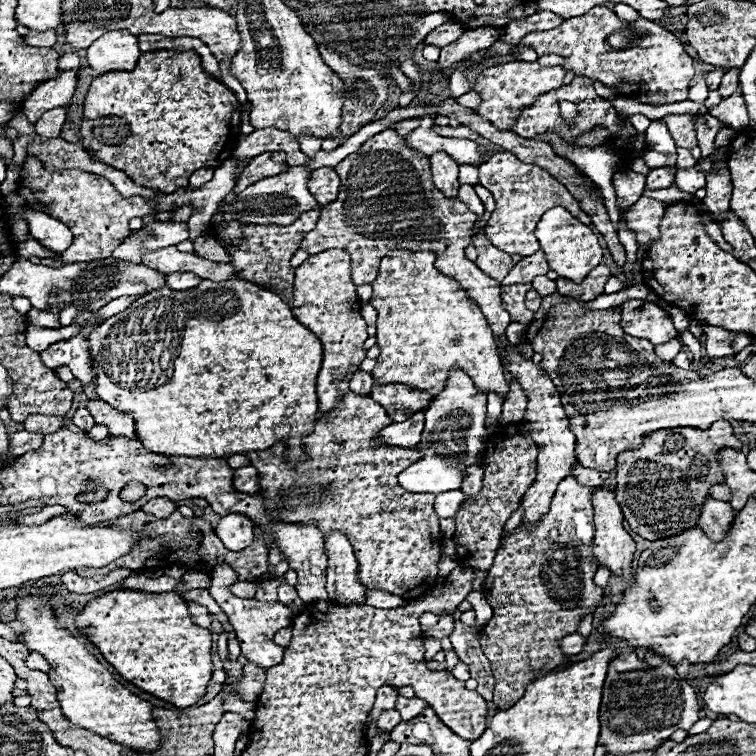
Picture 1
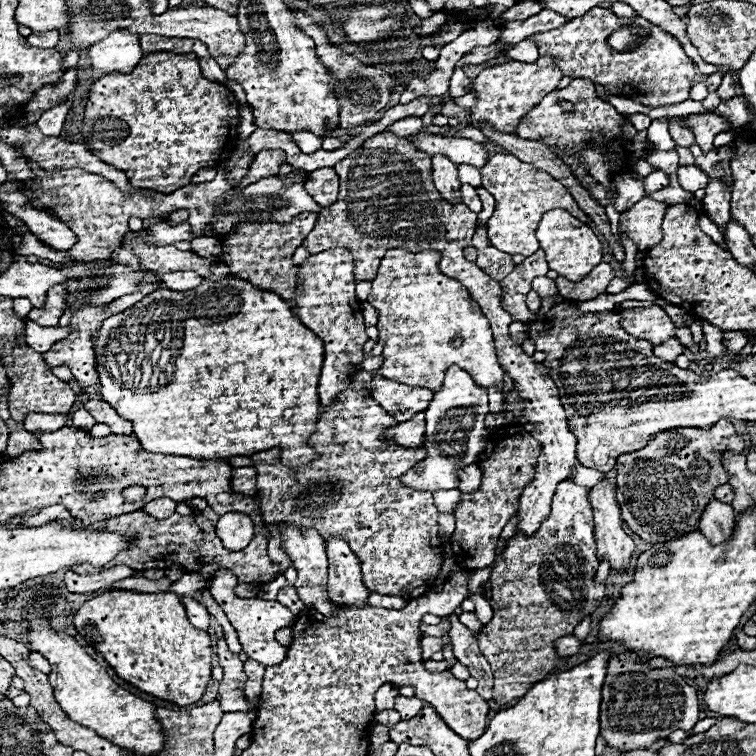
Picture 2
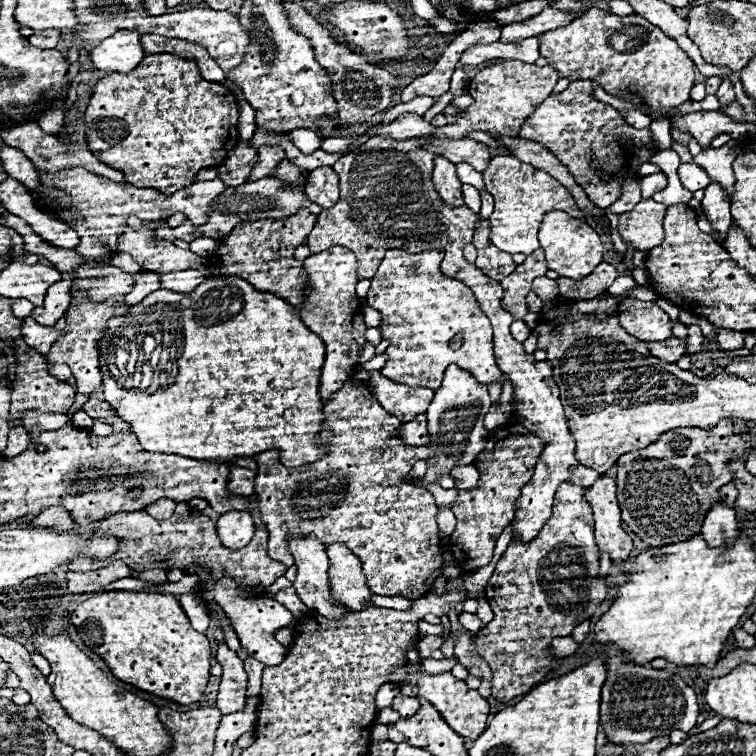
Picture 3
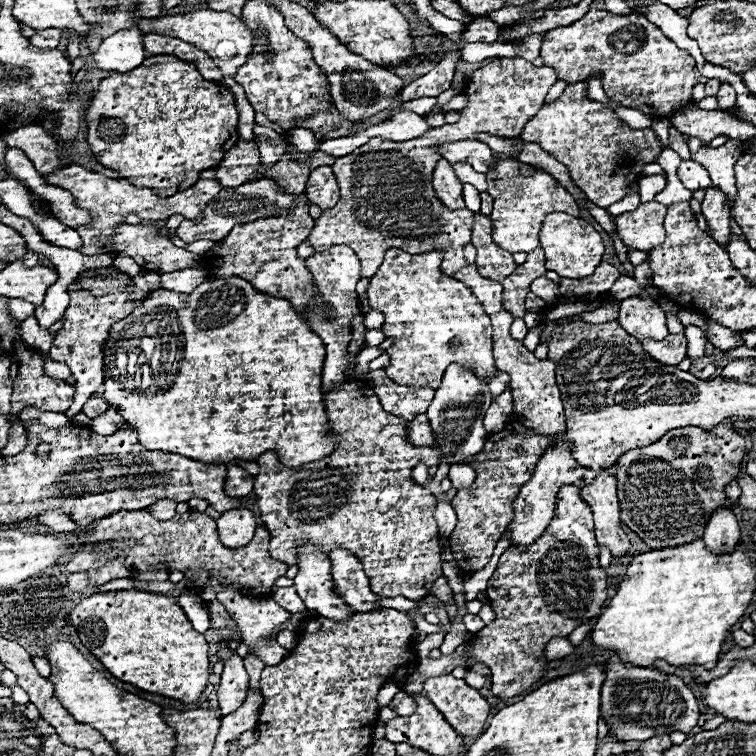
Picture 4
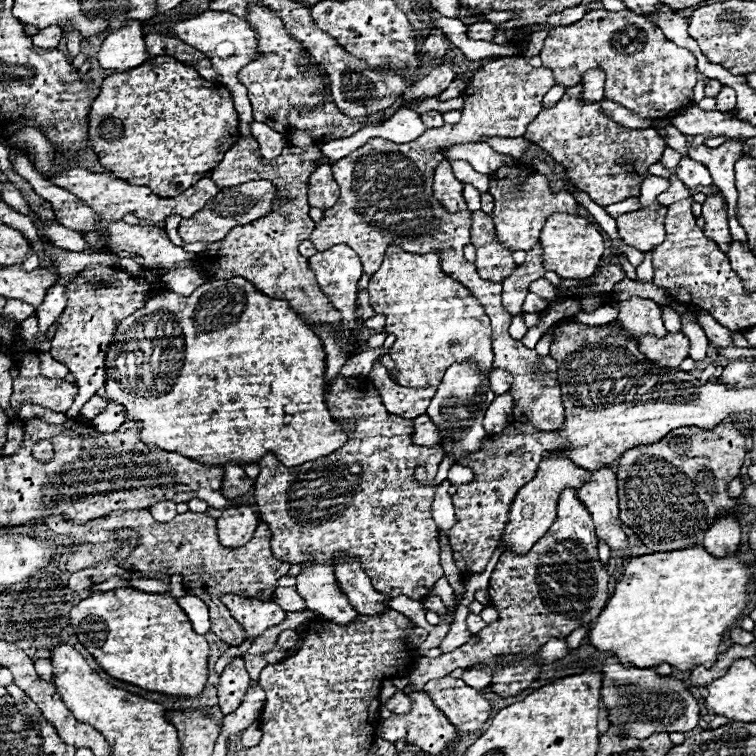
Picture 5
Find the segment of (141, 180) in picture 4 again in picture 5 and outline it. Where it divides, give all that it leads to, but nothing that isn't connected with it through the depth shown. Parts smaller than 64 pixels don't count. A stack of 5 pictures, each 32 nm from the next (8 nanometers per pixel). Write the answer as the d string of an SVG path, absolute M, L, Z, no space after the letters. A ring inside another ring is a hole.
M170 56L150 58L130 72L116 72L108 76L90 108L88 126L92 150L108 172L114 172L116 178L126 180L128 184L148 186L162 198L178 196L202 180L206 172L220 164L228 148L236 144L236 140L228 138L240 136L238 112L234 110L230 92L216 82L200 78L194 68L180 64Z

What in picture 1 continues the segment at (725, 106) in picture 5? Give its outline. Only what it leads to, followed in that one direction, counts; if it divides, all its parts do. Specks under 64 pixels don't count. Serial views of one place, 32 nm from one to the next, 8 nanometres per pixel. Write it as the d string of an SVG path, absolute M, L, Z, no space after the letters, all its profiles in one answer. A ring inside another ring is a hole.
M730 68L730 70L724 74L718 92L720 92L722 98L728 98L728 96L732 96L732 94L736 92L736 88L738 88L738 70L736 70L736 68Z

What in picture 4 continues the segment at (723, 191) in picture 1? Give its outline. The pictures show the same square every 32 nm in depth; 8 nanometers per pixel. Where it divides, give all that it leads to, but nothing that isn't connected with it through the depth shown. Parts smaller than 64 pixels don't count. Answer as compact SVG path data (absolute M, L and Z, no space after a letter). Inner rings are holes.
M714 186L708 188L706 198L702 202L702 216L708 224L706 234L712 236L722 248L726 248L730 240L730 208L726 196Z

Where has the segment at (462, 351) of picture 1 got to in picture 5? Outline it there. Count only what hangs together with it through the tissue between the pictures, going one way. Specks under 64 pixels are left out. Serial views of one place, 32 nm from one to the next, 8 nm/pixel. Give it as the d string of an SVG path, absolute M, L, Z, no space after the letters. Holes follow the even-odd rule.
M388 246L380 270L370 278L368 292L372 308L386 316L386 332L396 336L390 356L396 362L398 384L438 386L446 368L460 360L476 360L484 372L492 370L490 318L460 282L442 272L436 254L408 254L400 246Z

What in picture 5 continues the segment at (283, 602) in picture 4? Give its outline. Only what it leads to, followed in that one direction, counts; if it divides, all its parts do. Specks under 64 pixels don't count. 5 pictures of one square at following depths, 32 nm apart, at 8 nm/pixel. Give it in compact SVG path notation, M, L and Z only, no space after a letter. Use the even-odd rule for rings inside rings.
M278 586L274 594L276 594L276 596L274 596L274 602L276 602L280 608L284 608L286 612L288 612L288 610L292 610L292 612L304 610L304 598L298 594L298 590L296 590L294 586L288 586L288 588Z

